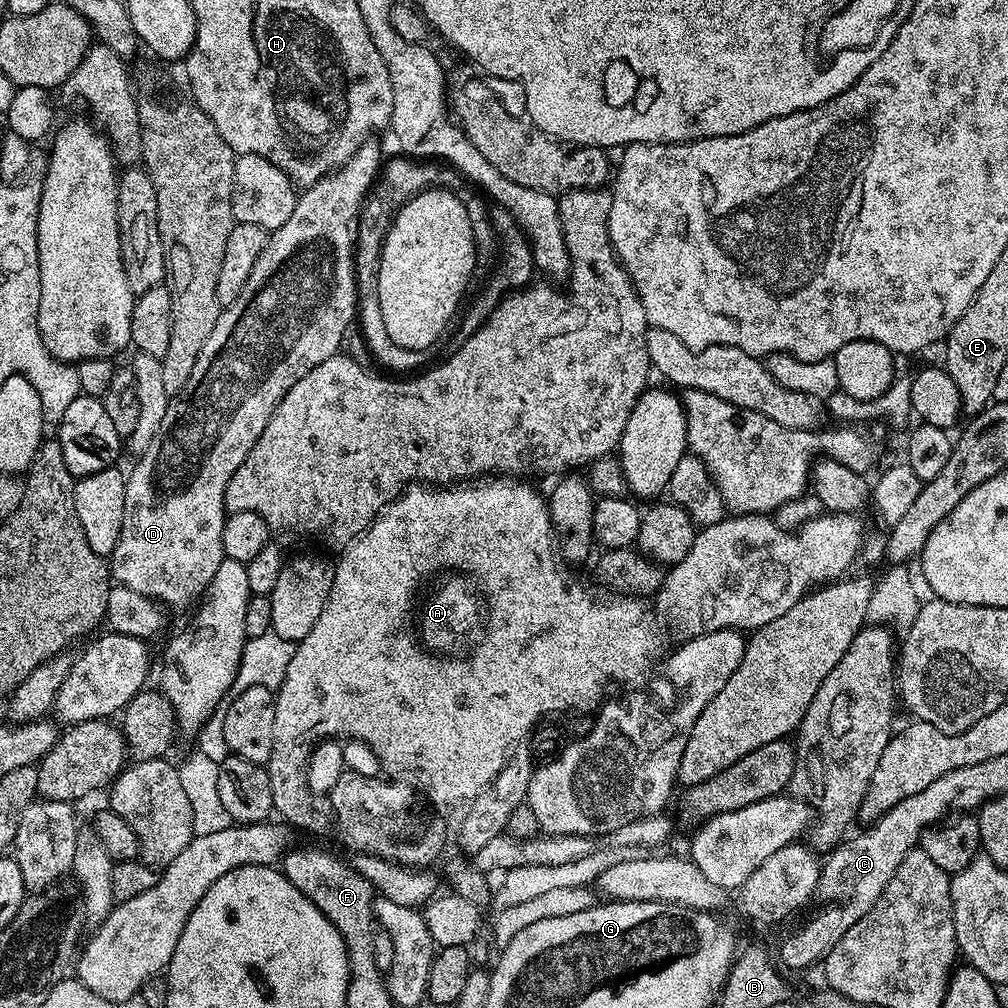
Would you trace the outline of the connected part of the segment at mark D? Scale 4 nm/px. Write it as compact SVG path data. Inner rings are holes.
M370 138L341 168L328 173L317 184L311 184L309 188L303 189L297 195L294 214L290 214L290 219L282 226L278 226L278 230L270 233L262 254L258 254L258 262L254 262L254 270L250 274L246 286L240 291L236 301L221 311L214 330L210 330L210 338L206 338L206 346L202 346L202 354L198 354L198 362L194 362L194 370L190 373L186 386L182 386L182 390L177 396L169 399L166 418L162 418L162 426L158 430L158 434L154 434L154 442L150 442L150 446L146 446L146 450L139 453L137 460L140 461L133 466L132 473L130 471L127 473L126 510L122 518L122 534L118 546L112 551L110 557L110 576L116 584L130 586L130 590L138 590L138 594L146 594L151 600L155 600L169 609L171 609L170 607L184 608L187 604L192 603L195 605L203 597L204 591L208 589L210 578L214 578L214 570L218 570L220 563L226 559L222 546L222 530L226 519L224 499L226 498L226 486L230 482L234 470L238 470L238 466L242 466L246 454L250 454L254 442L258 442L262 430L266 430L274 410L282 402L282 398L286 398L286 394L292 389L294 382L306 378L306 374L310 374L310 370L314 370L314 366L322 366L322 362L326 362L326 358L337 355L341 351L340 343L343 342L348 327L351 324L353 327L354 321L357 319L354 225L360 215L365 196L368 195L380 175L381 167L380 148L375 144L375 139Z

